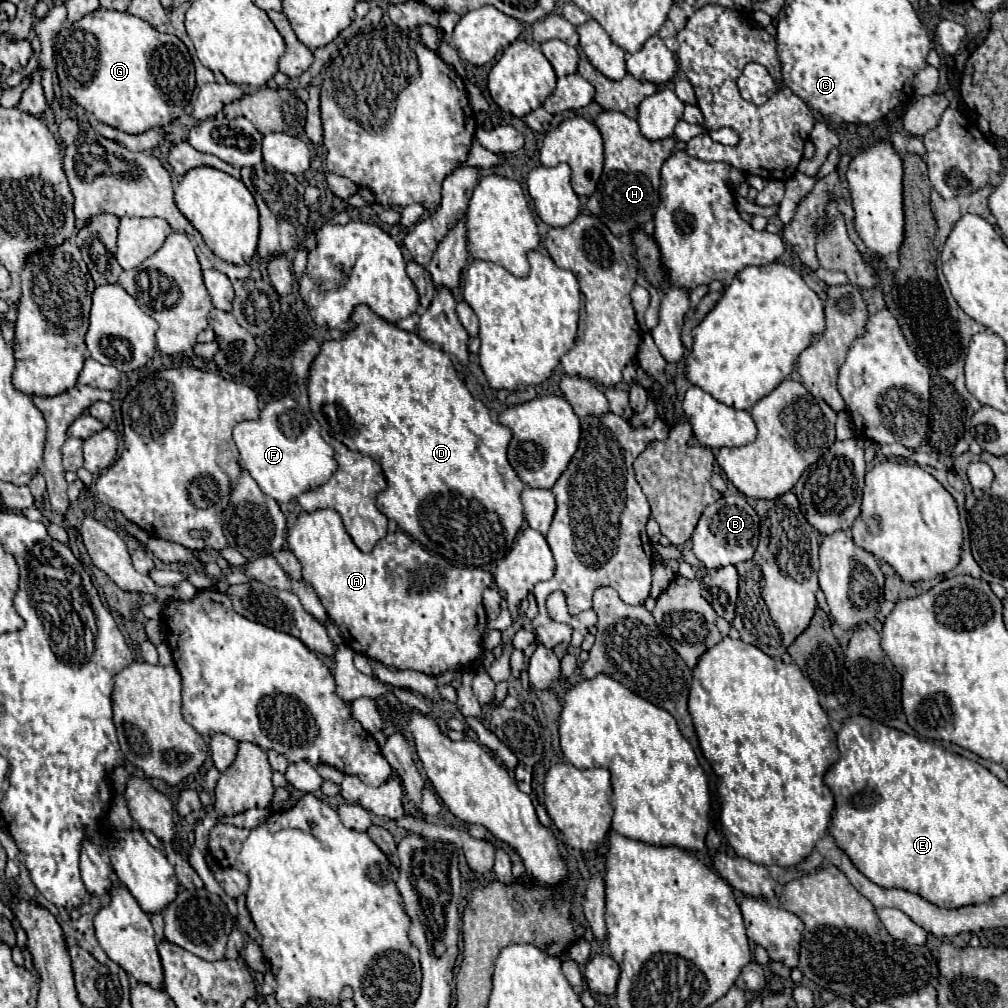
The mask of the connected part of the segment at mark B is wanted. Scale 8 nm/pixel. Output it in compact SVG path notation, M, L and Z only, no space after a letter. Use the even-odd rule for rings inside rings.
M722 495L716 503L704 509L692 533L692 551L706 569L720 569L730 563L738 565L742 561L752 559L760 537L758 527L758 515L744 495Z

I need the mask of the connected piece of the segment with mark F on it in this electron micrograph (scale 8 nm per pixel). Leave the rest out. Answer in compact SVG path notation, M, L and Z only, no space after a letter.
M292 397L270 401L258 419L238 423L234 427L234 441L242 467L252 475L258 487L278 503L288 503L304 491L324 485L338 467L334 449L320 437L318 421L310 411L302 411Z

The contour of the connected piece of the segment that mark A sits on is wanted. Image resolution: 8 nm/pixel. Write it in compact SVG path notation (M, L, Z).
M334 509L300 513L288 531L288 549L302 563L304 583L314 589L330 621L340 629L342 643L352 651L376 659L386 667L414 669L426 675L438 675L456 665L476 669L478 657L482 655L480 639L486 629L482 593L494 585L490 572L480 567L452 566L444 557L428 553L402 531L388 533L370 553L362 553Z

